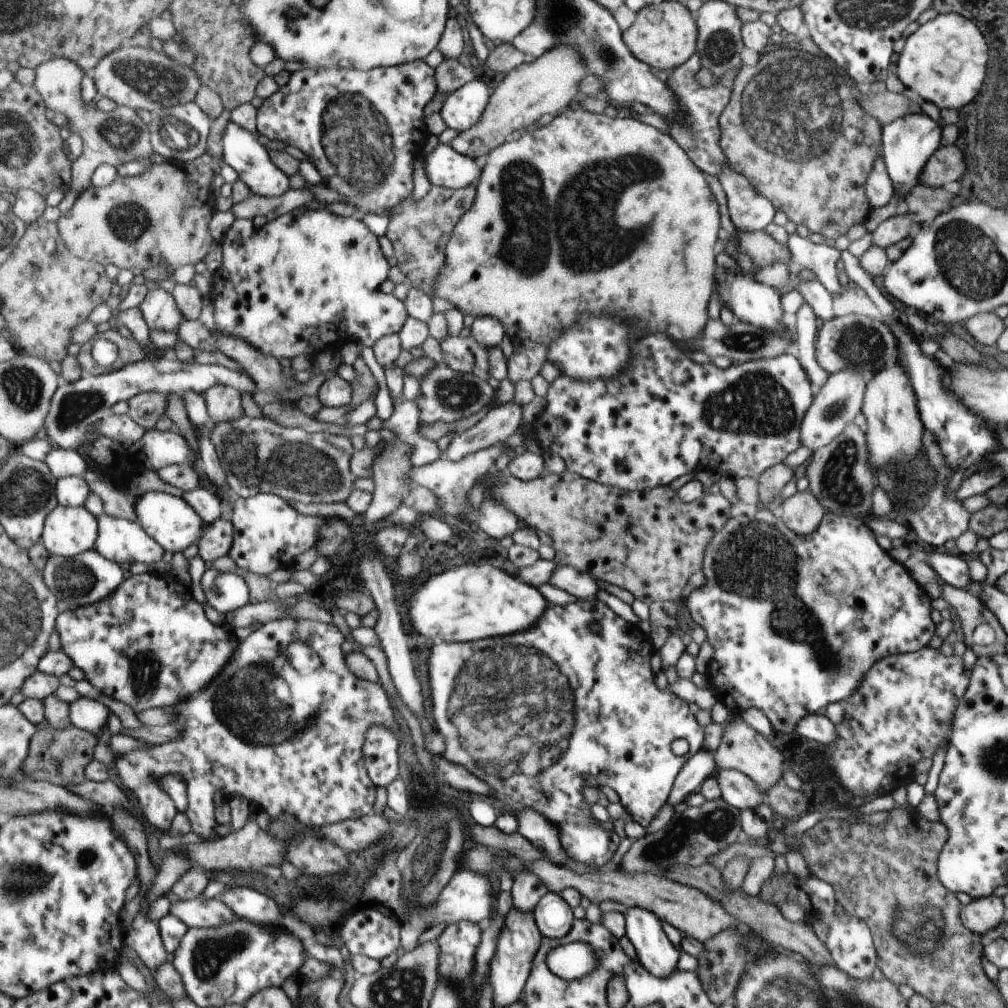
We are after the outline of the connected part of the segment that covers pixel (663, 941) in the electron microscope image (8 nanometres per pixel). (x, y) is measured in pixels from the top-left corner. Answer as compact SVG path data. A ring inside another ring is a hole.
M627 907L622 914L625 936L633 945L636 960L644 965L645 970L657 978L667 978L677 970L681 952L673 948L657 916L641 907Z

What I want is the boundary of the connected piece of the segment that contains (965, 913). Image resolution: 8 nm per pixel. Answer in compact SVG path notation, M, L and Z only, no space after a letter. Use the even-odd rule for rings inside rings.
M992 893L989 896L983 896L983 898L973 898L968 904L960 906L960 921L969 931L982 936L987 930L1001 926L1001 922L1003 922L1003 904Z

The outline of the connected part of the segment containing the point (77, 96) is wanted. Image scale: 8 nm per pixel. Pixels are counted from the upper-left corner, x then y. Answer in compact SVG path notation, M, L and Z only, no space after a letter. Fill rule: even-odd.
M69 58L49 59L34 68L36 79L34 87L39 90L47 107L55 112L60 112L67 117L69 129L66 134L79 134L83 138L83 156L72 164L71 189L80 195L93 187L93 175L101 164L111 164L117 168L123 162L137 159L148 159L151 153L152 134L149 125L135 112L134 108L118 105L112 111L103 112L99 108L91 108L83 102L83 78L88 75L76 61Z

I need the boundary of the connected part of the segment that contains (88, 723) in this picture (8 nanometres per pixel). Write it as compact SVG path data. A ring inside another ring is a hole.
M80 696L79 700L70 706L73 725L95 733L98 737L103 734L103 728L107 726L107 719L112 713L109 706L89 696Z

